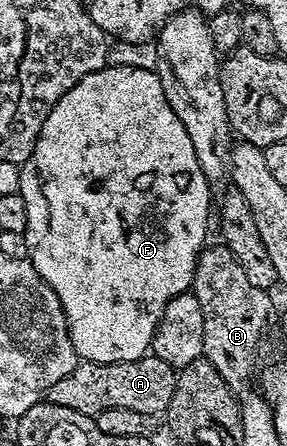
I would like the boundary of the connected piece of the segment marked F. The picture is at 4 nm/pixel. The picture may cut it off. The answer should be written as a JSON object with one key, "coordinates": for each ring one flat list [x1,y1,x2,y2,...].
{"coordinates":[[108,65,81,77,81,81,73,85,73,89,69,89,69,93,65,93,65,97,61,97,57,105,51,107,49,117,45,117,41,125,41,133,37,137,33,153,18,171,17,194,25,201,27,217,27,228,21,239,22,242,27,242,26,254,33,269,37,269,37,273,49,284,53,293,57,293,65,309,69,337,80,360,91,363,127,362,137,361,148,354,157,325,165,313,165,305,169,305,173,297,192,290,195,266,199,254,208,242,207,218,210,215,212,218,213,215,213,189,207,183,205,173,201,173,201,165,197,165,197,153,193,153,193,141,189,141,185,125,181,125,169,101,165,101,165,89,161,89,158,74,149,68]]}

